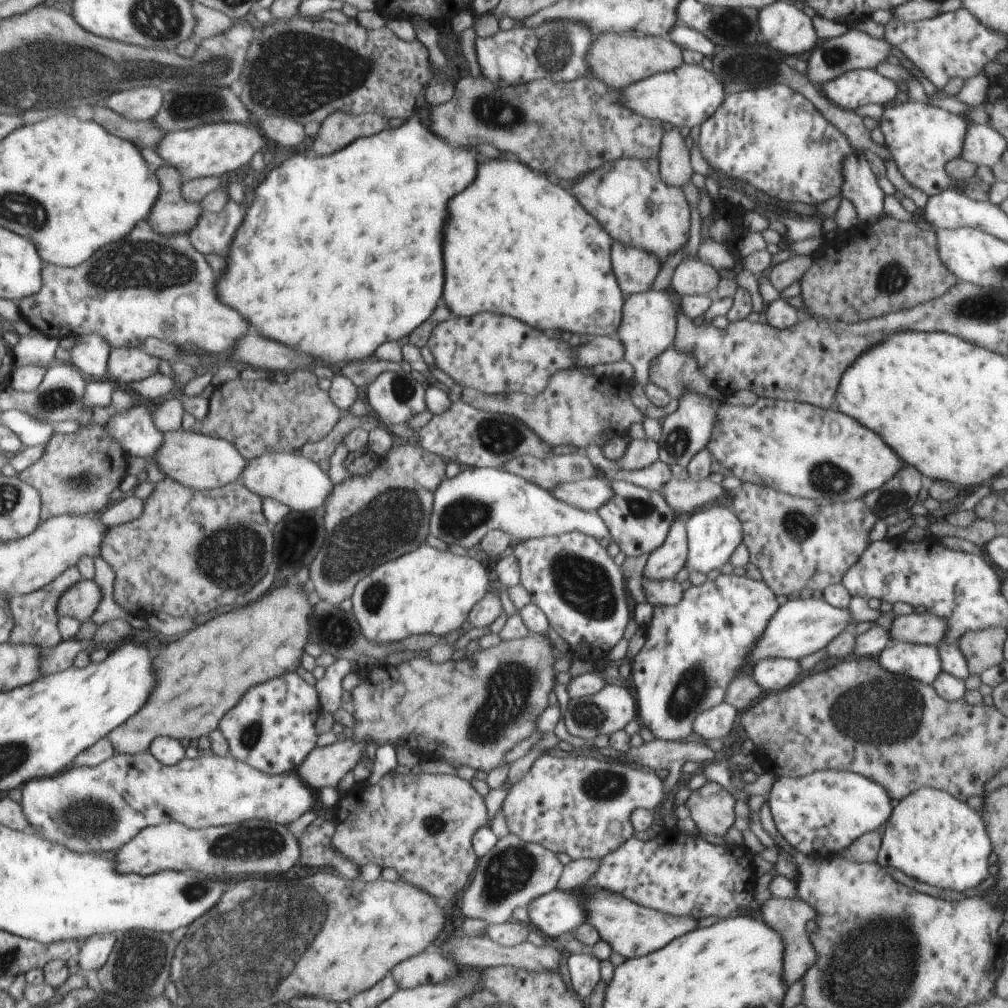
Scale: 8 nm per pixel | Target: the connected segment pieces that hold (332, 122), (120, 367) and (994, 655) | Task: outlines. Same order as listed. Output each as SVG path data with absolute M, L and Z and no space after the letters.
M337 112L320 124L320 131L314 138L314 152L317 155L332 155L362 136L373 136L389 128L389 120L376 113L350 116Z
M128 346L112 349L109 353L108 376L125 388L130 382L144 380L158 373L161 361L162 358L150 357L150 354Z
M986 628L968 632L960 638L958 647L970 672L982 675L984 670L999 666L1003 662L1003 646L1007 638L1005 628Z

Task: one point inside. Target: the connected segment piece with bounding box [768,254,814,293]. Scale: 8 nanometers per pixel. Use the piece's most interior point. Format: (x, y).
(791, 268)

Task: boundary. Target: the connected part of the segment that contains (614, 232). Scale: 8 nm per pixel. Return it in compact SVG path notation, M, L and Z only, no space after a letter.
M620 158L580 178L572 188L576 200L598 218L614 242L642 248L664 263L688 242L692 212L684 192L662 182L657 158Z

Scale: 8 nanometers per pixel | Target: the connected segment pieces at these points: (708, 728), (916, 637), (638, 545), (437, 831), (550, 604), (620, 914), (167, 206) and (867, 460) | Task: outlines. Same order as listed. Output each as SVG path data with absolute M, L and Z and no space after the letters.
M721 703L702 712L693 724L694 737L699 739L718 739L729 744L730 732L736 724L738 710L728 703Z
M915 614L900 616L893 620L890 630L892 643L906 642L937 647L944 641L948 624L944 618L934 614Z
M622 481L610 482L610 486L614 490L614 498L610 498L610 502L600 506L597 512L606 522L611 540L616 542L626 557L643 555L647 557L666 542L668 532L675 520L675 510L658 491L650 492L640 486Z
M390 774L370 787L366 782L356 783L340 797L335 805L336 830L332 844L347 860L362 867L378 864L382 869L394 868L401 880L422 888L434 898L454 899L470 882L470 873L477 868L479 858L474 853L473 837L482 826L490 826L485 796L478 793L471 782L456 774Z
M580 532L542 536L520 541L514 546L520 583L548 618L550 628L564 639L572 654L608 655L624 636L631 620L626 584L621 566L614 562L607 548Z
M592 890L582 898L588 898L588 918L586 918L588 923L598 930L601 940L606 941L613 952L626 959L642 957L661 950L676 938L683 937L684 934L698 928L698 919L694 916L664 914L658 910L639 906L621 897L620 894L610 894L608 890Z
M162 166L155 172L160 182L160 194L146 222L155 234L178 235L193 230L202 214L200 202L182 198L183 177L172 166Z
M759 397L755 405L750 407L732 406L727 402L720 406L712 426L712 437L706 448L712 452L714 461L720 464L719 470L742 482L770 486L774 490L800 498L830 502L849 502L863 498L868 492L896 478L896 472L906 466L904 460L898 458L898 454L879 434L876 436L872 430L836 408L824 409L811 403L780 401L767 397Z

